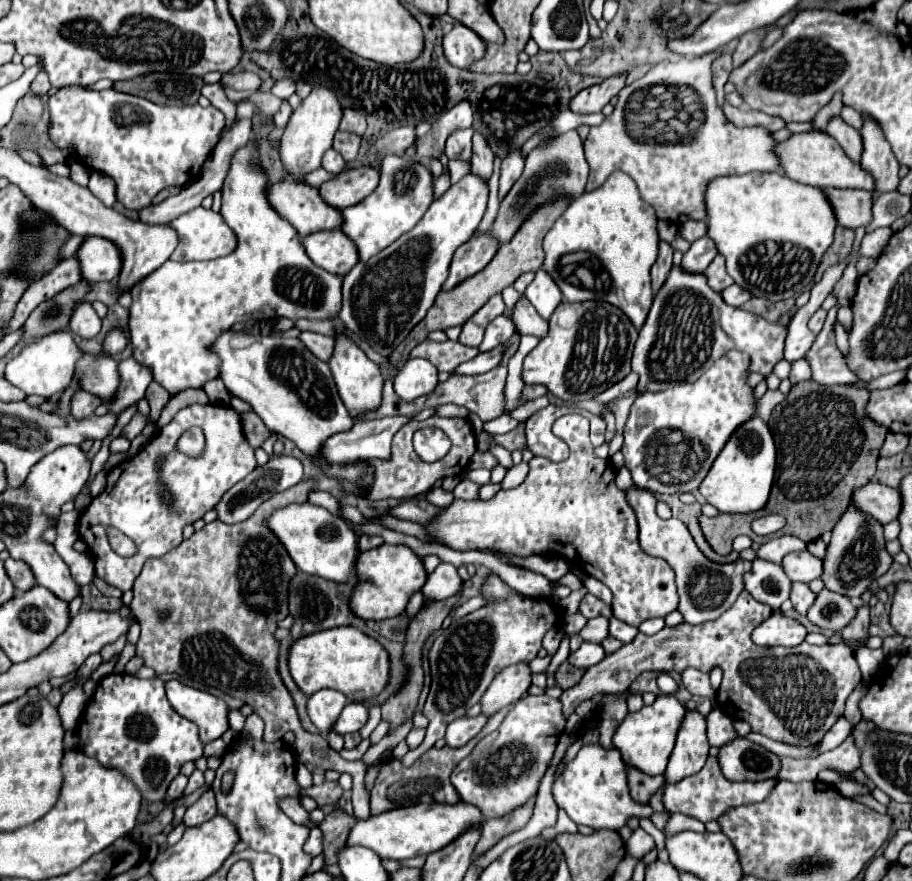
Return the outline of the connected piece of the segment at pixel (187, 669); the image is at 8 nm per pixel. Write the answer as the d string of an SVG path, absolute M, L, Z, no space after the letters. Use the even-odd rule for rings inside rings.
M314 479L300 481L264 501L250 519L236 525L218 519L206 523L164 557L146 561L134 581L134 599L130 603L142 627L136 657L140 657L146 667L152 667L156 675L178 673L180 677L216 687L254 707L256 715L264 719L266 741L282 739L282 733L292 731L296 735L298 761L354 777L354 813L358 819L366 819L370 815L370 795L364 789L364 773L368 767L362 761L342 759L338 751L328 747L322 735L308 733L302 727L294 699L278 673L280 641L274 633L278 621L288 615L288 585L292 577L296 577L296 565L264 521L284 505L308 501L312 489ZM158 609L166 609L170 615L160 619L156 615Z

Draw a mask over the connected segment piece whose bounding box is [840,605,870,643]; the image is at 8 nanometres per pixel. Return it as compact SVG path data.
M862 605L856 609L856 617L840 631L840 635L846 639L846 641L852 641L852 639L862 639L862 643L866 643L868 639L868 607Z

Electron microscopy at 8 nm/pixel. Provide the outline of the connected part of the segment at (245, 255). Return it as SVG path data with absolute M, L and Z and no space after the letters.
M248 141L248 145L234 153L222 185L220 215L238 237L236 251L212 261L166 261L132 287L134 301L128 321L132 355L138 363L152 367L154 381L164 385L170 395L202 387L218 375L220 361L216 355L208 353L208 347L222 329L234 323L278 317L338 317L342 277L310 261L304 253L302 237L288 221L278 217L276 209L272 209L266 199L268 183L260 161L260 147L256 141Z

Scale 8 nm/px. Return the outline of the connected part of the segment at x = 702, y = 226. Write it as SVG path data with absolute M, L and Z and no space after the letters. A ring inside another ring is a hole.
M688 221L680 227L680 233L684 239L688 239L690 243L694 243L696 239L700 239L702 235L706 235L706 223L696 223L696 221Z

